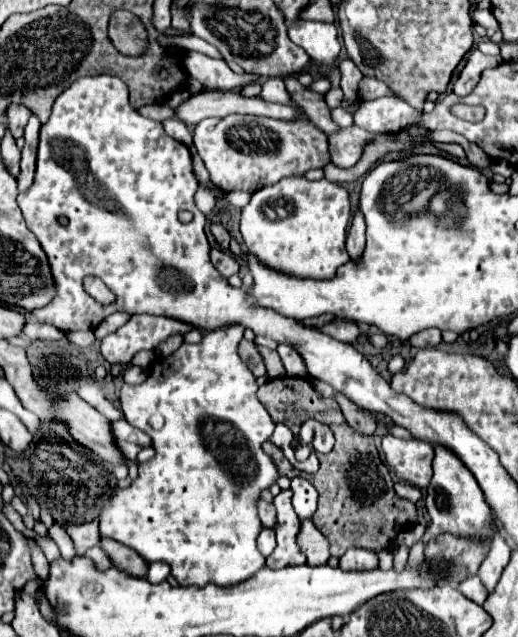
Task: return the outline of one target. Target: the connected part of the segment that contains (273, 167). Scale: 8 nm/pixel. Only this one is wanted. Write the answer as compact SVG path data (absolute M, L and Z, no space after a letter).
M232 114L226 118L208 118L196 124L194 128L194 146L198 150L198 156L204 160L206 170L210 174L212 184L216 184L224 192L232 190L244 190L244 192L256 192L262 186L270 186L286 176L302 176L310 168L322 168L330 162L328 154L328 142L326 134L318 130L310 122L282 122L272 118L260 118L260 116L242 116Z

